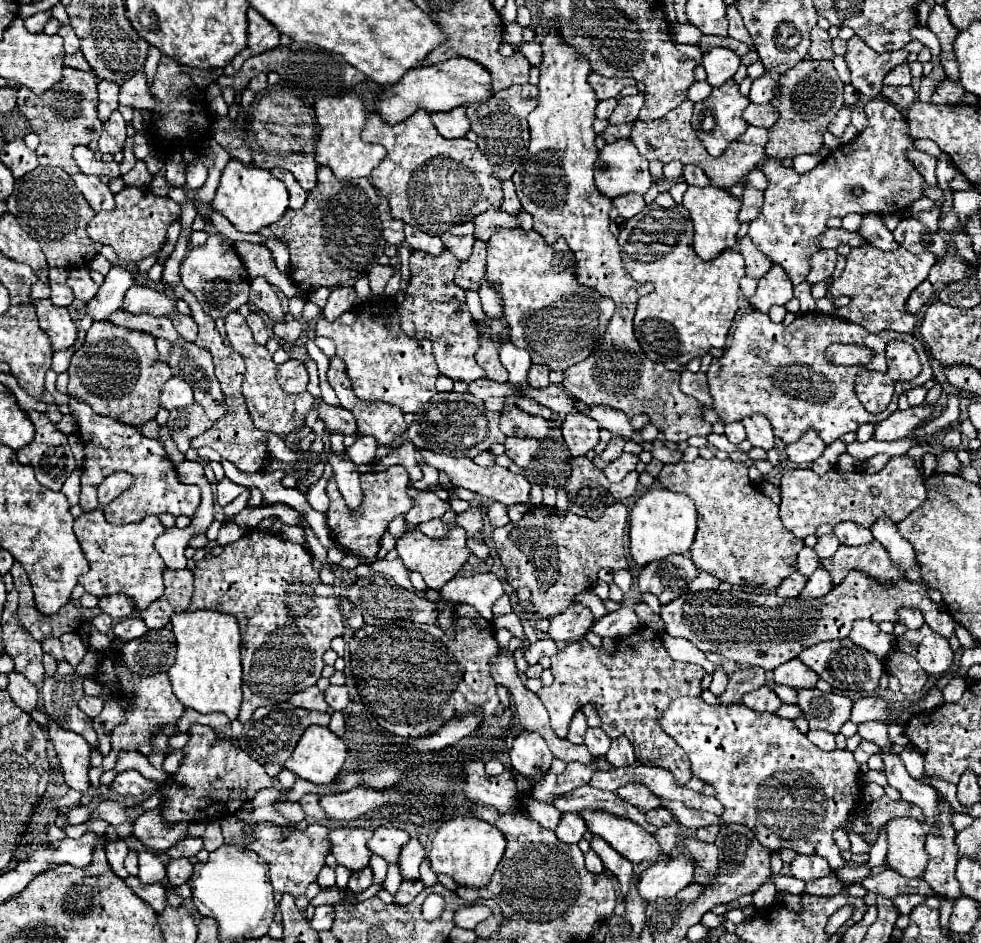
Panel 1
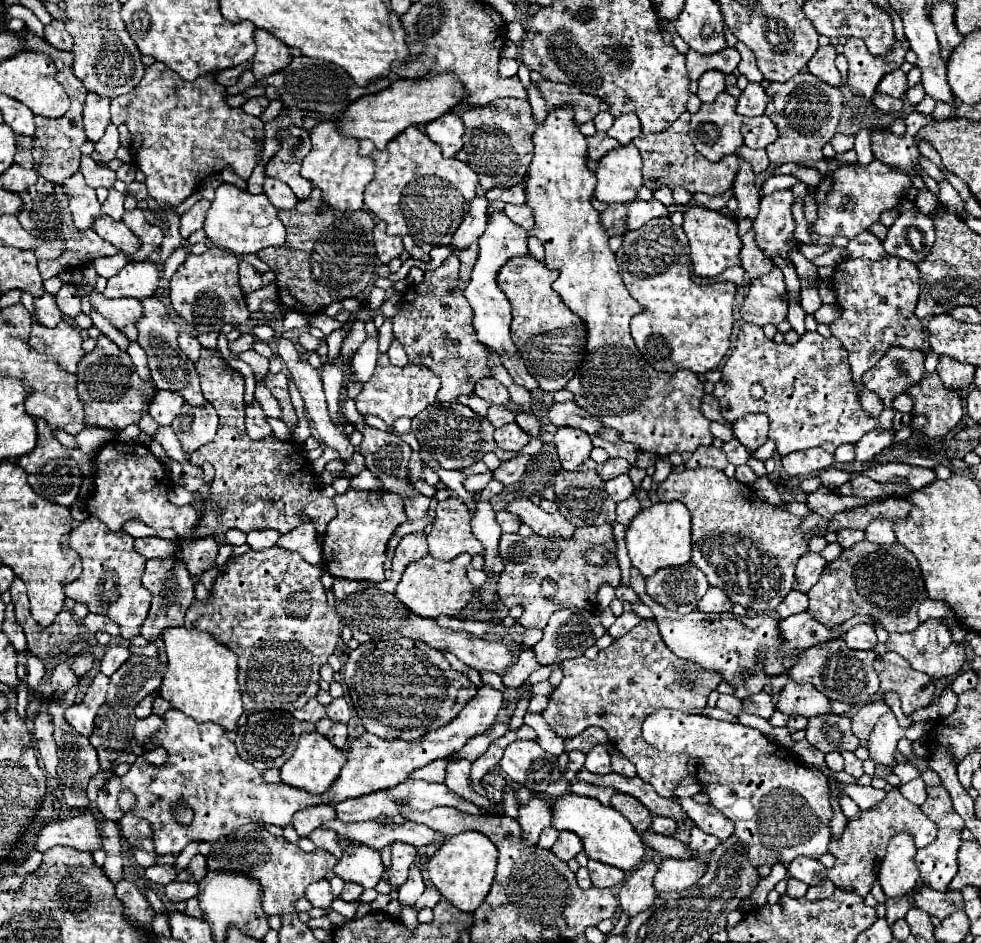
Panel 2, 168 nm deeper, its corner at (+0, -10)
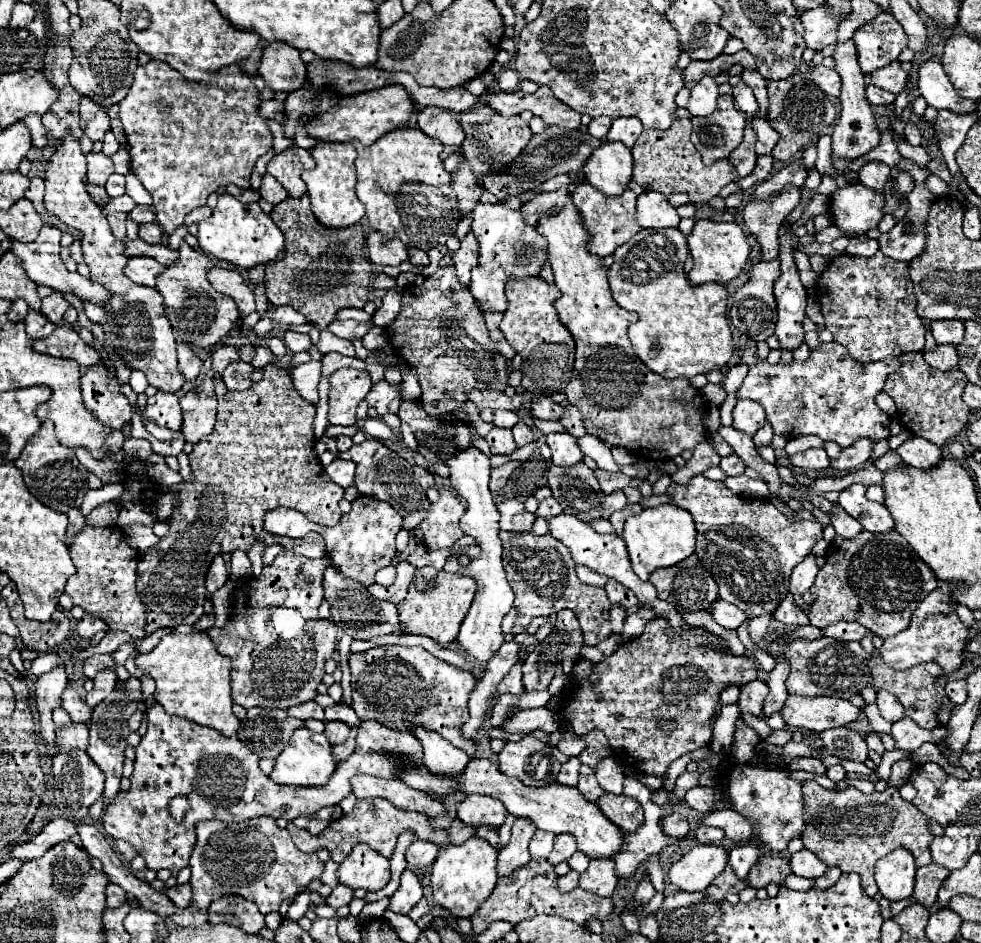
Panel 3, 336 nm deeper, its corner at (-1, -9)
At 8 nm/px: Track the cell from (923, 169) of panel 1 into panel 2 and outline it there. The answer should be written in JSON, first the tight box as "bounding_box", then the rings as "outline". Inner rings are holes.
{"bounding_box":[871,112,933,174],"outline":[[[911,112],[905,118],[907,130],[905,130],[903,136],[895,136],[891,130],[883,130],[883,132],[871,130],[873,156],[879,158],[885,164],[893,164],[893,166],[899,166],[907,172],[917,174],[915,168],[913,168],[913,164],[919,160],[919,150],[917,150],[915,136],[931,120],[933,120],[933,116],[923,116],[919,112]]]}

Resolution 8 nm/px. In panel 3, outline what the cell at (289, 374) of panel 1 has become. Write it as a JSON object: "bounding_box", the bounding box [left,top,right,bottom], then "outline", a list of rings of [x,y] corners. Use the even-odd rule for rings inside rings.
{"bounding_box":[138,363,344,633],"outline":[[[270,363],[264,367],[264,375],[258,383],[252,383],[246,391],[230,391],[226,389],[220,375],[214,377],[214,391],[218,397],[218,421],[212,435],[200,439],[194,445],[190,457],[190,467],[194,471],[194,481],[182,483],[178,489],[178,505],[172,513],[170,531],[160,543],[144,553],[138,561],[138,593],[146,605],[146,633],[154,633],[160,627],[176,627],[176,625],[194,625],[204,609],[206,587],[204,577],[208,565],[218,553],[232,553],[236,549],[248,551],[254,539],[262,539],[266,545],[280,543],[284,549],[294,551],[304,557],[324,557],[324,539],[318,533],[310,533],[300,539],[278,537],[264,529],[264,517],[268,511],[276,507],[292,507],[304,513],[310,521],[326,527],[334,527],[342,513],[338,501],[344,497],[344,489],[328,479],[324,467],[320,465],[314,445],[316,437],[312,431],[314,421],[314,405],[300,397],[294,389],[290,373],[278,363]]]}

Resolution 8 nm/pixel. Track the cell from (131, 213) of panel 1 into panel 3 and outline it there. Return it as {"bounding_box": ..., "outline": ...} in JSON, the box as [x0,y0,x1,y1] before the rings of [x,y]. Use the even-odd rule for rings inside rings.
{"bounding_box":[138,223,162,243],"outline":[[[148,223],[148,225],[140,225],[138,235],[148,241],[148,243],[162,243],[162,229],[158,227],[158,223]]]}

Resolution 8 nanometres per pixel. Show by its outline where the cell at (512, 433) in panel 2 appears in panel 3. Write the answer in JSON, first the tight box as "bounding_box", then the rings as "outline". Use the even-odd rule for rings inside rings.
{"bounding_box":[486,427,518,455],"outline":[[[494,427],[494,429],[486,435],[486,441],[488,441],[488,445],[490,445],[492,455],[510,455],[510,453],[514,453],[514,451],[518,449],[518,445],[516,445],[510,429]]]}

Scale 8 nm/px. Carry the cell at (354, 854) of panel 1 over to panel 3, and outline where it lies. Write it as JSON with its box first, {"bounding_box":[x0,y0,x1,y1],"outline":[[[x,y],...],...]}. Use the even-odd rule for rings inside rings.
{"bounding_box":[338,845,390,891],"outline":[[[356,845],[352,853],[338,867],[340,883],[352,889],[378,891],[390,879],[390,863],[384,855],[376,853],[368,845]]]}

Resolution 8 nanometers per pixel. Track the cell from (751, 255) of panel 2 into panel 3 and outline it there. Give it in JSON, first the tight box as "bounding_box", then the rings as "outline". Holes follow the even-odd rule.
{"bounding_box":[744,185,800,261],"outline":[[[786,185],[784,191],[768,201],[748,201],[744,207],[744,225],[760,243],[760,253],[764,261],[772,261],[778,257],[778,231],[784,217],[798,205],[800,189],[794,185]]]}

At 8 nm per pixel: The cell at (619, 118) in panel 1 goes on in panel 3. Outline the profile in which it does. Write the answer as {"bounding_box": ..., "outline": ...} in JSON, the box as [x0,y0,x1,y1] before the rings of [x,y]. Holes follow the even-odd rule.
{"bounding_box":[606,117,642,147],"outline":[[[618,117],[618,119],[614,119],[606,139],[608,141],[622,141],[624,145],[632,147],[640,133],[642,133],[642,123],[638,117]]]}

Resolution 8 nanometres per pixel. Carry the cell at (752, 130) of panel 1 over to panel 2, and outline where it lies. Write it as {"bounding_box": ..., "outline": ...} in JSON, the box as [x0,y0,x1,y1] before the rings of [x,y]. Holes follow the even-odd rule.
{"bounding_box":[739,146,769,174],"outline":[[[741,146],[739,148],[739,156],[747,158],[747,162],[751,162],[755,174],[763,174],[769,168],[769,158],[767,158],[765,150],[751,150],[747,146]]]}

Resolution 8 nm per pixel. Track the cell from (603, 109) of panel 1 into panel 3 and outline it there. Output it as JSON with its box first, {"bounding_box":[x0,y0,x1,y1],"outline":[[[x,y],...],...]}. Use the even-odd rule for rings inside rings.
{"bounding_box":[588,117,612,139],"outline":[[[594,117],[594,119],[590,121],[590,125],[588,125],[588,133],[590,133],[592,137],[604,139],[606,133],[608,133],[608,129],[610,129],[610,125],[612,125],[612,119],[610,119],[610,117]]]}

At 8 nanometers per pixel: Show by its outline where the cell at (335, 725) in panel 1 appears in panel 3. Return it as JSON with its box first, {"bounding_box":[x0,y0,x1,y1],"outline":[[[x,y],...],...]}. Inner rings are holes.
{"bounding_box":[324,721,350,745],"outline":[[[326,721],[324,735],[328,737],[328,741],[332,745],[338,745],[338,743],[344,743],[348,739],[348,731],[350,731],[350,727],[340,723],[340,721]]]}

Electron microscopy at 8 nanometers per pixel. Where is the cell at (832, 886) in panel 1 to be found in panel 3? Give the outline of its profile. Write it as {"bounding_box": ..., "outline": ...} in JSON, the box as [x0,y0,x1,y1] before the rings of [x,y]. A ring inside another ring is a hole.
{"bounding_box":[814,867,842,889],"outline":[[[832,867],[832,869],[828,869],[822,877],[818,877],[818,879],[814,881],[814,887],[816,887],[816,889],[830,889],[832,885],[836,885],[836,881],[840,879],[840,875],[842,875],[842,871],[836,869],[836,867]]]}

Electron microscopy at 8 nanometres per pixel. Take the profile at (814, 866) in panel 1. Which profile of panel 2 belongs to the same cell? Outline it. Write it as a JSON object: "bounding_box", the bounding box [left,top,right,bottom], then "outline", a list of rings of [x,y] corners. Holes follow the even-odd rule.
{"bounding_box":[787,856,827,886],"outline":[[[807,856],[795,858],[795,860],[787,866],[787,872],[789,872],[789,876],[793,876],[793,878],[809,884],[809,886],[815,886],[815,884],[819,884],[823,878],[827,878],[827,876],[825,876],[825,874],[827,874],[827,868],[825,868],[819,860],[807,858]]]}

